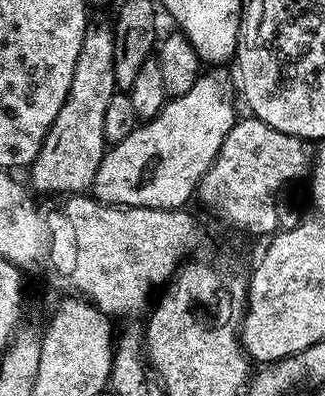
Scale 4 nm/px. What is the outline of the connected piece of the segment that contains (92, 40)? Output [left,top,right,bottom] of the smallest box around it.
[29,23,117,198]

